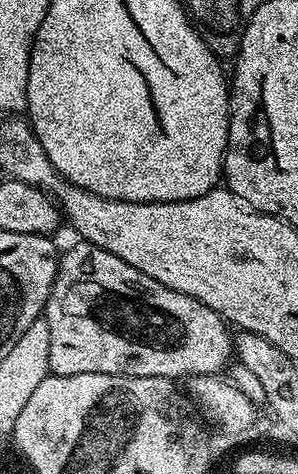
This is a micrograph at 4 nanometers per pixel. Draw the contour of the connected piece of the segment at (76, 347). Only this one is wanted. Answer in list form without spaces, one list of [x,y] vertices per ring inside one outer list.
[[[82,240],[76,241],[76,243],[76,246],[71,246],[67,251],[65,249],[62,251],[59,260],[59,277],[55,279],[55,287],[51,289],[51,295],[45,307],[45,321],[49,328],[49,364],[47,369],[50,373],[61,376],[77,376],[85,372],[101,372],[102,374],[120,374],[121,376],[157,376],[158,378],[170,378],[172,380],[182,378],[183,380],[194,375],[218,375],[219,369],[227,361],[232,361],[232,331],[222,316],[213,312],[213,308],[201,304],[201,300],[193,300],[193,296],[185,296],[173,288],[165,288],[165,284],[145,276],[145,272],[125,264],[125,260],[113,256],[113,252],[105,252],[105,248],[97,248],[92,242]]]

